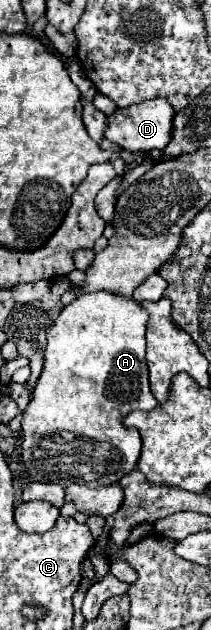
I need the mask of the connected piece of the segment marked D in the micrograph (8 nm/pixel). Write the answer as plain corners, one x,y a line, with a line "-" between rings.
154,98
140,104
132,104
124,110
118,108
112,116
108,116
108,128
104,134
110,142
118,144
122,150
130,154
146,154
168,146
168,140
172,140
172,120
174,120
172,106
164,98

